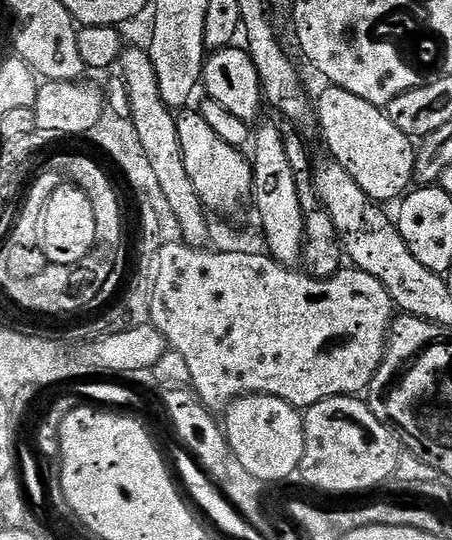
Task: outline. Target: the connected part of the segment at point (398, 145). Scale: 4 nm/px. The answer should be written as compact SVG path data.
M333 85L323 88L322 96L316 99L316 125L322 129L322 137L330 150L329 158L348 169L348 173L352 173L352 181L356 181L356 185L360 185L360 189L364 189L370 199L382 205L389 204L389 199L401 200L415 182L416 147L410 136L400 133L400 129L392 125L389 114L383 108L364 101L364 97L356 97L356 93L348 93L348 89Z

